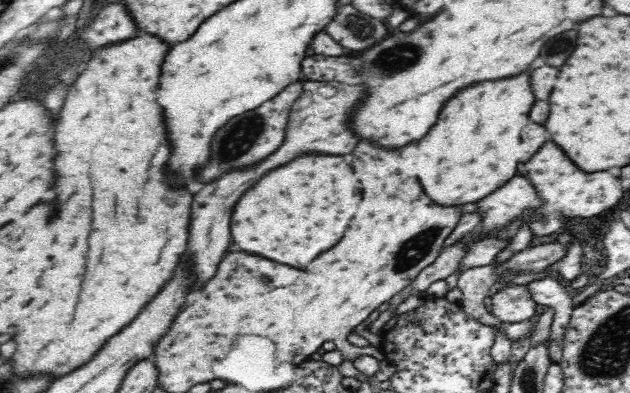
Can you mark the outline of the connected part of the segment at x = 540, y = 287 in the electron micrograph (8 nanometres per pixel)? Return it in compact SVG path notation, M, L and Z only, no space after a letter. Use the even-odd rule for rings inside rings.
M542 279L528 283L528 288L532 292L532 298L540 305L541 309L550 308L554 310L553 324L551 326L549 349L550 359L555 363L562 357L560 353L560 339L564 336L564 331L568 327L572 310L573 290L567 283L561 283L558 279Z

